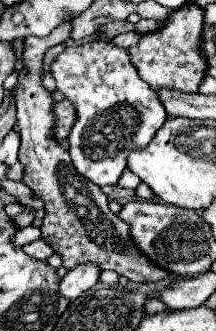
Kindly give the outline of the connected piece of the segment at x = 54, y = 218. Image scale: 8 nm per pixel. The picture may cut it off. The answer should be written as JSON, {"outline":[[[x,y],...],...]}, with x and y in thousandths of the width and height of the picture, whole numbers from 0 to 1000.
{"outline":[[[324,66],[278,73],[213,115],[130,109],[111,115],[111,193],[130,224],[83,242],[74,320],[83,320],[83,387],[93,387],[93,489],[111,502],[102,550],[148,568],[148,580],[204,610],[213,653],[194,665],[194,725],[213,725],[259,767],[287,779],[306,816],[352,810],[361,798],[444,798],[463,816],[528,816],[556,834],[583,834],[611,852],[722,852],[750,840],[815,840],[769,816],[722,810],[685,792],[657,761],[611,737],[593,683],[509,640],[500,598],[463,562],[389,544],[324,489],[315,459],[287,435],[259,435],[241,417],[250,350],[241,350],[241,284],[194,260],[194,175],[204,157],[259,133],[287,133],[324,103]]]}

